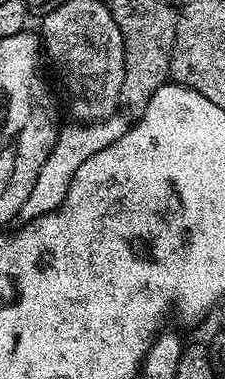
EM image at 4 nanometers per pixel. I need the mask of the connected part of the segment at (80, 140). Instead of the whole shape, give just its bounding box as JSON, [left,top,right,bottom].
[19,115,129,222]

